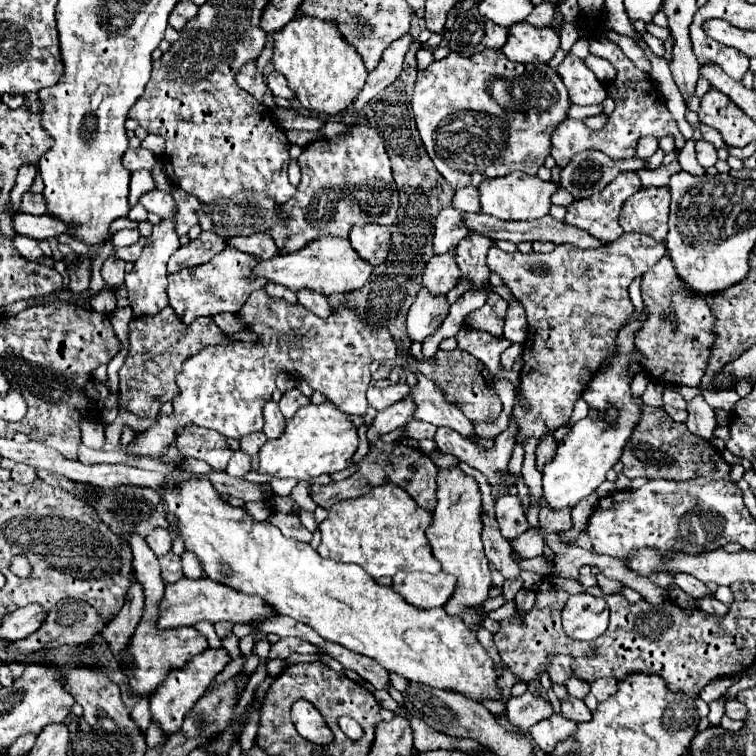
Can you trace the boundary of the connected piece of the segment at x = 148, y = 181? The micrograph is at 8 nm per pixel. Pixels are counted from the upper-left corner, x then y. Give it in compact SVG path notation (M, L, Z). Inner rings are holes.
M139 170L131 174L131 192L129 192L129 206L135 206L141 198L141 194L147 194L149 190L155 190L155 182L151 172L147 170Z

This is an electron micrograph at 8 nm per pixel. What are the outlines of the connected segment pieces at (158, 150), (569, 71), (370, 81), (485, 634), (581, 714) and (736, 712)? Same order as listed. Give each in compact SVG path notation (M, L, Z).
M147 136L143 142L141 142L141 146L143 148L149 148L151 152L155 152L157 156L163 156L163 152L165 152L165 140L161 138L161 136Z
M568 53L559 64L557 74L565 82L565 88L569 90L569 98L573 104L579 106L601 104L607 98L605 86L591 74L584 60L573 56L572 53Z
M405 34L401 38L397 38L385 52L383 52L383 58L381 62L377 64L377 68L369 74L363 90L359 92L357 100L353 102L353 106L349 106L349 114L361 110L369 100L373 100L381 90L385 90L387 86L391 86L397 76L401 74L401 68L403 68L403 58L405 54L409 52L413 44L413 36L411 34Z
M479 626L479 630L475 630L475 634L477 634L477 640L483 644L483 648L487 650L487 654L489 654L489 656L493 658L493 662L497 664L497 672L501 672L501 668L499 668L501 658L499 658L499 652L497 652L495 644L493 644L493 634L491 634L489 630L485 630L483 626Z
M567 696L565 700L561 700L561 714L569 720L575 720L575 722L591 720L591 710L585 706L583 700L573 698L573 696Z
M729 700L727 704L725 704L725 708L727 708L727 716L729 718L733 718L733 720L745 720L745 714L747 714L747 710L745 710L745 704L741 704L739 700Z

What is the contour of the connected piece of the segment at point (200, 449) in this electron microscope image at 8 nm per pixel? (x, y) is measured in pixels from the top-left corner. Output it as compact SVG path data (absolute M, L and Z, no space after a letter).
M187 426L177 436L177 448L185 458L205 460L217 472L223 472L231 458L231 448L227 444L227 438L223 434L217 434L215 430L199 426Z

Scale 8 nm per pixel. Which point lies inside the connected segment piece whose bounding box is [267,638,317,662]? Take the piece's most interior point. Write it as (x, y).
(285, 647)

